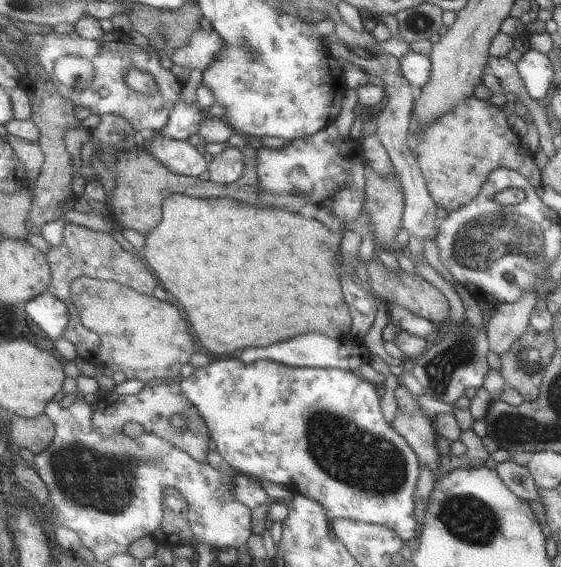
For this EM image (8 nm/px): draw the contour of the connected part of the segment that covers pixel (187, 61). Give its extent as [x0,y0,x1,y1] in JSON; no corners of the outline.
[171,28,226,71]

